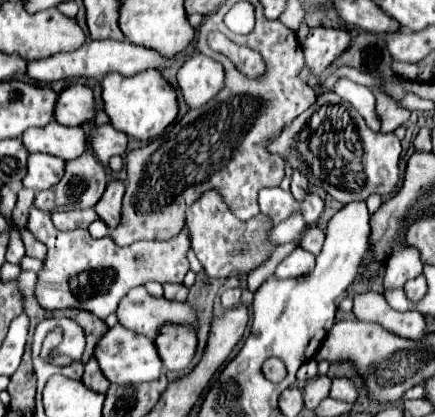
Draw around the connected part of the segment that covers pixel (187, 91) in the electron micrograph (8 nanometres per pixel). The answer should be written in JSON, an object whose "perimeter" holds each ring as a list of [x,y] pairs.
{"perimeter":[[[194,54],[178,70],[178,88],[190,108],[200,108],[224,88],[224,68],[208,56]]]}

